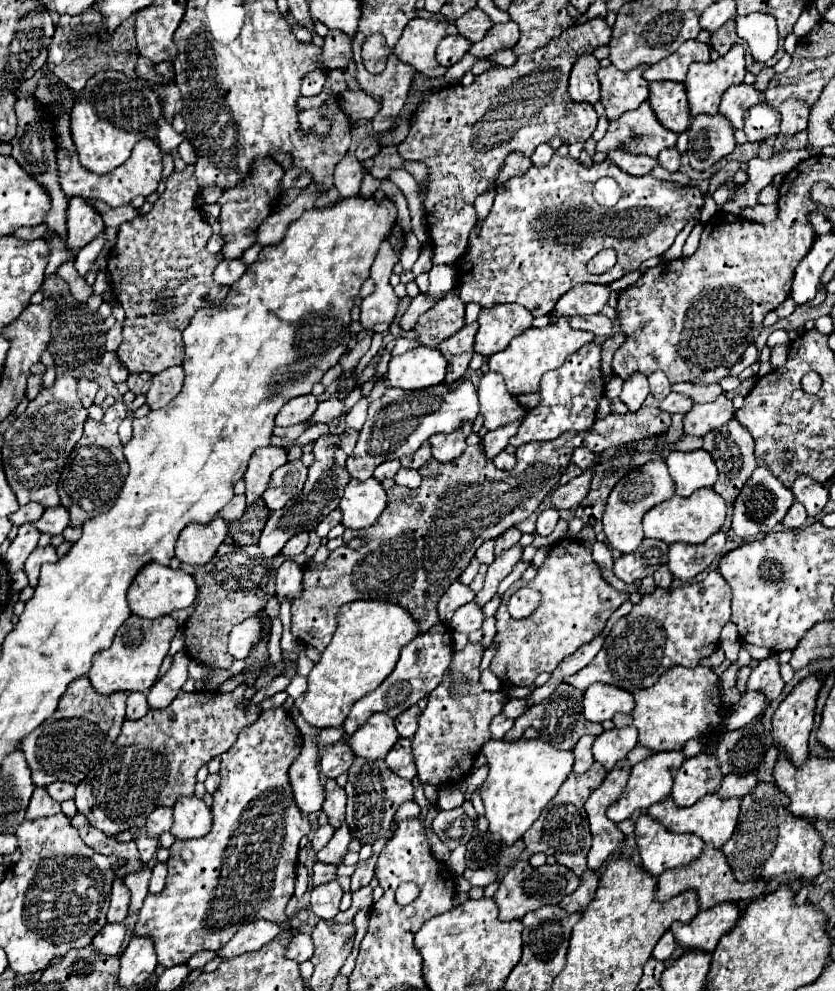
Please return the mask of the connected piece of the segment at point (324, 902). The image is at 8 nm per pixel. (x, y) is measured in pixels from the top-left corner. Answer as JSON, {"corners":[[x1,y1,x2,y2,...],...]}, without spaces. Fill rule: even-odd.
{"corners":[[337,880,317,886,311,890,311,910,321,920,333,920,339,912,341,896,343,896,343,892,341,892,341,886,337,884]]}

